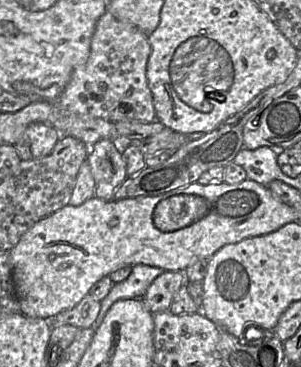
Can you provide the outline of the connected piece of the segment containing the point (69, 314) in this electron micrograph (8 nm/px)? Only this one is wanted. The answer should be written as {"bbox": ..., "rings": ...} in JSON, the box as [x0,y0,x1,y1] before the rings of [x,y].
{"bbox":[48,293,101,328],"rings":[[[88,293],[76,306],[64,310],[48,319],[51,327],[73,325],[78,328],[92,327],[101,310],[101,301]]]}

